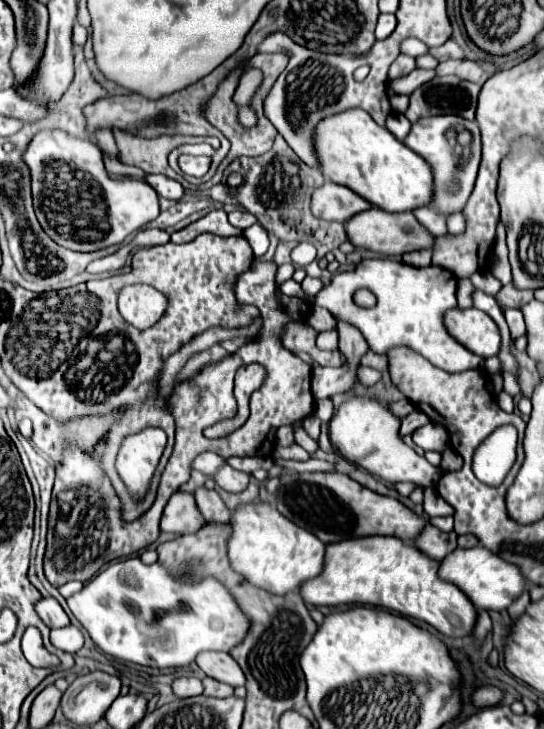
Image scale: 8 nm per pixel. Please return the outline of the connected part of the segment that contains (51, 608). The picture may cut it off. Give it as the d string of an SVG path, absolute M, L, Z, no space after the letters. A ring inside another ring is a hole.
M43 597L41 601L35 603L35 609L37 609L37 615L41 617L41 621L47 627L51 627L51 629L53 627L67 627L69 625L67 613L59 605L59 601L53 599L53 597Z

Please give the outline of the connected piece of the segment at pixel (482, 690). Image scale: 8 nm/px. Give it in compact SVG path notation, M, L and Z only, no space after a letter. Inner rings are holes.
M483 685L473 693L473 703L477 707L493 707L493 705L499 705L503 697L505 697L503 689L493 687L493 685Z

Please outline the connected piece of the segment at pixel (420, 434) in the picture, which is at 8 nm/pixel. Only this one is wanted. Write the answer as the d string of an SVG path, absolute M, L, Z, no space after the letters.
M427 423L425 427L419 427L415 429L413 433L413 441L423 447L425 451L443 451L447 447L447 441L449 441L449 433L443 425L439 423Z

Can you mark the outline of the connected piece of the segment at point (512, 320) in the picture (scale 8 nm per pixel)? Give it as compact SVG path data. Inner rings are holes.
M509 309L509 311L505 311L505 319L507 319L507 325L511 329L511 339L513 341L517 337L525 335L525 321L523 321L521 309Z

